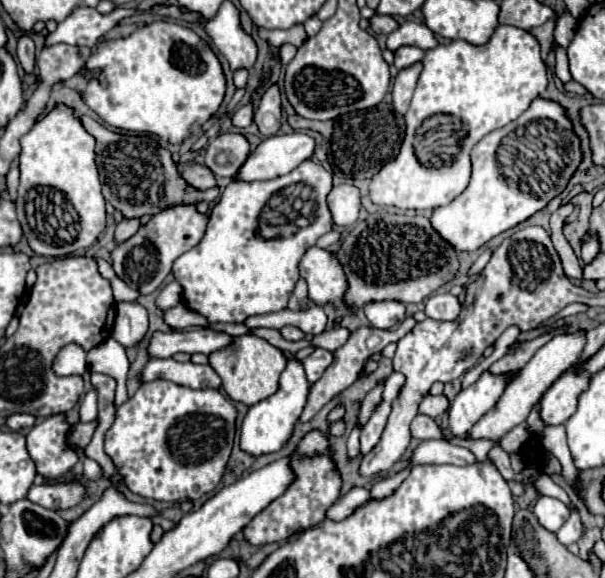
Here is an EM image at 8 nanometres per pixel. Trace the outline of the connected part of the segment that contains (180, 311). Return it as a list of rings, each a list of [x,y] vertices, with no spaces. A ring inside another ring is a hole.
[[[180,303],[180,305],[172,307],[170,311],[166,311],[166,325],[168,325],[170,329],[178,329],[178,331],[180,331],[180,329],[194,327],[194,325],[206,327],[208,321],[206,321],[202,315],[198,315],[198,313],[194,313],[192,309],[188,309],[184,303]]]

